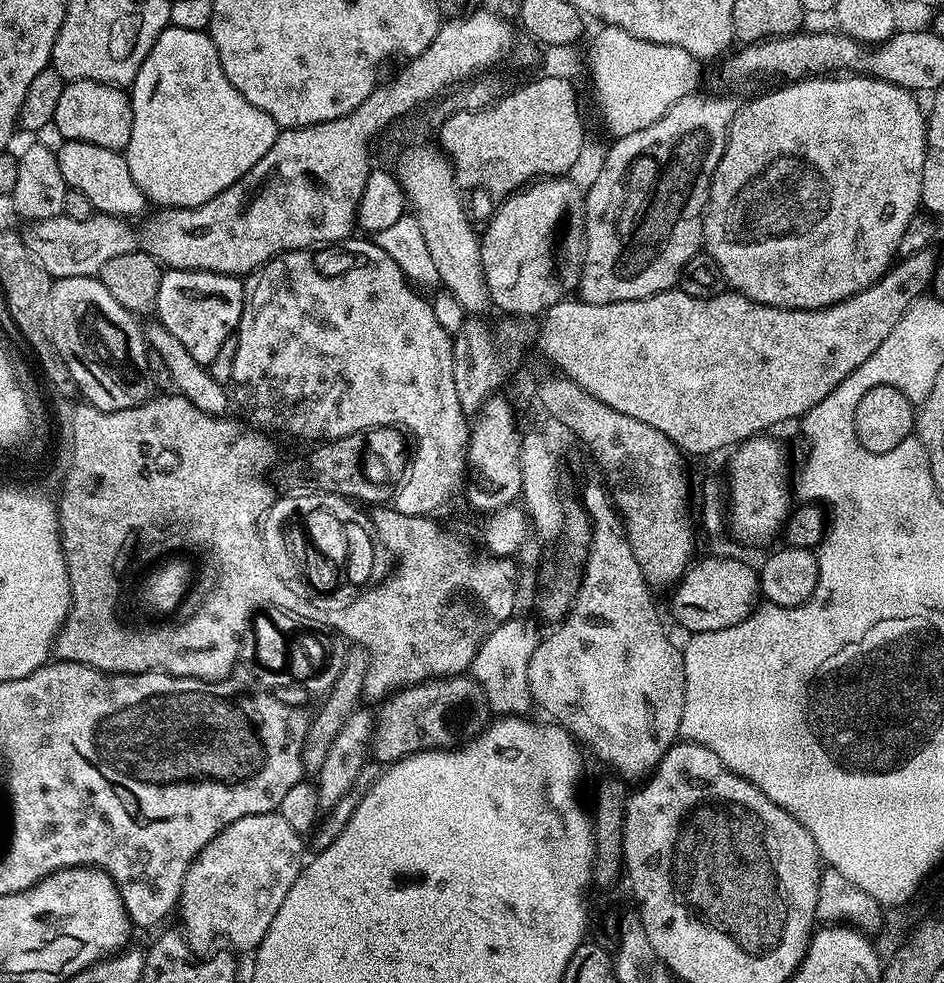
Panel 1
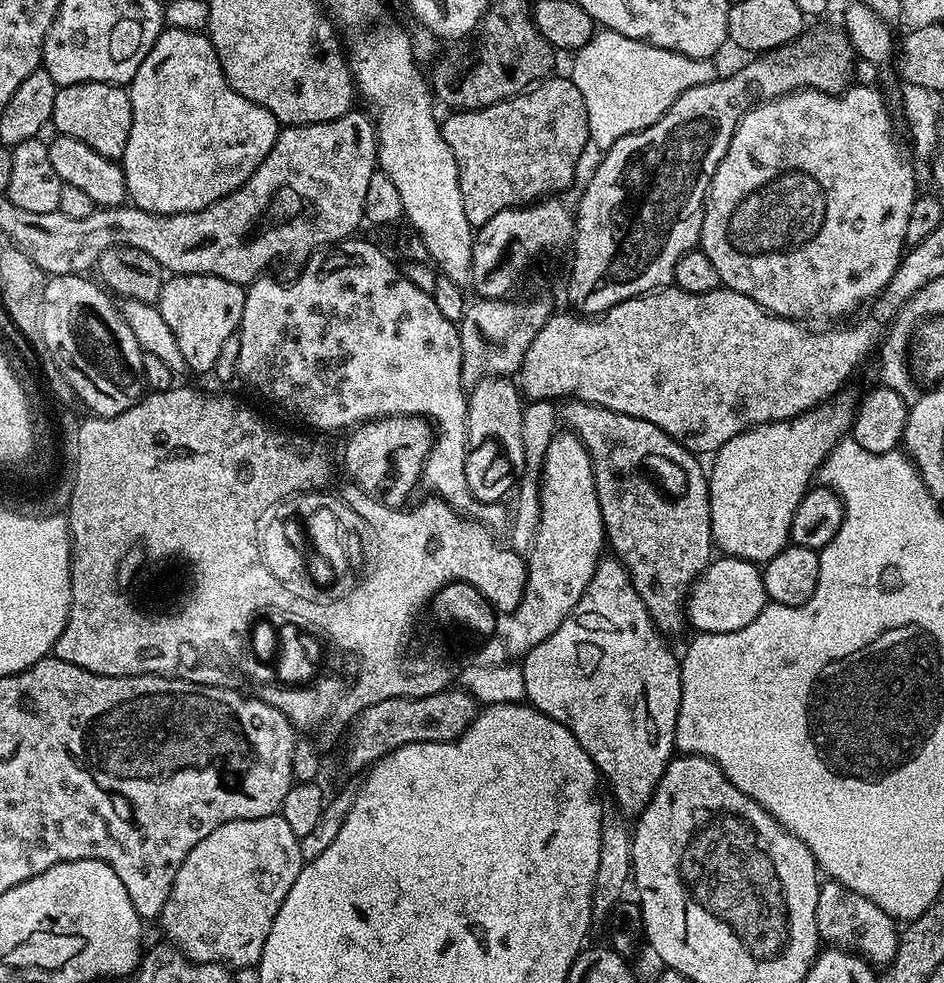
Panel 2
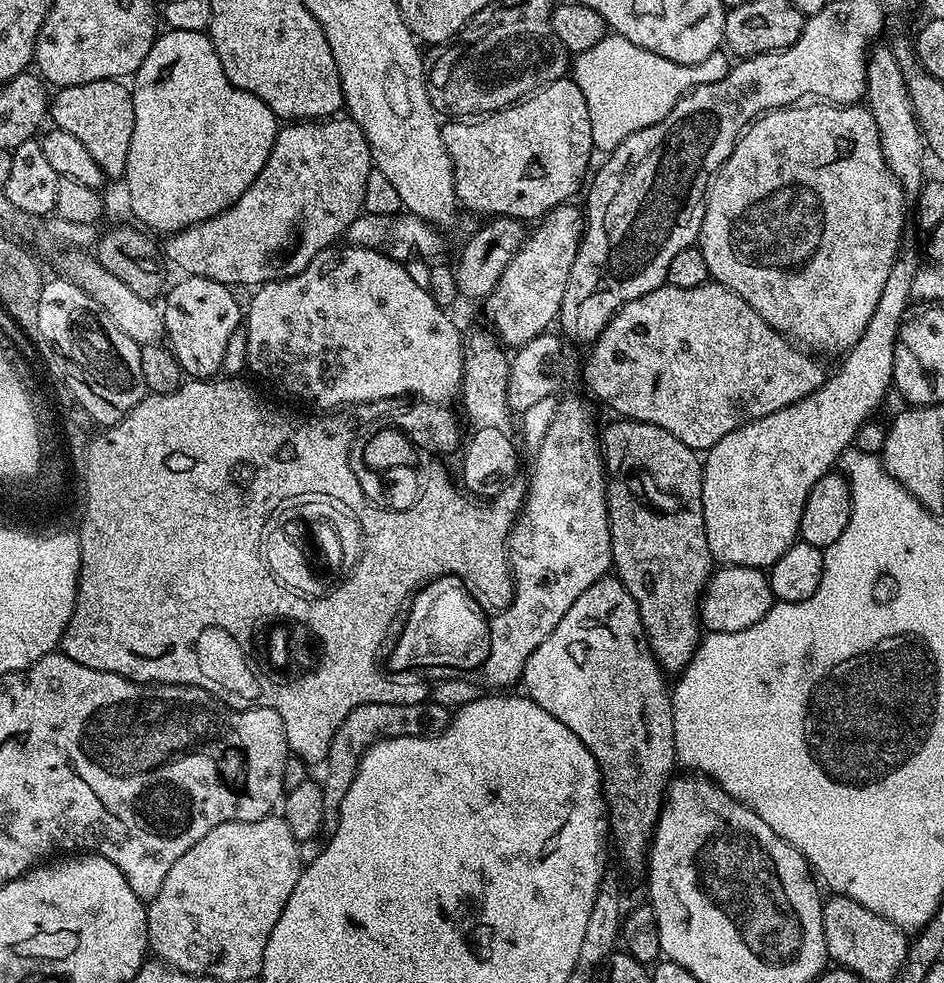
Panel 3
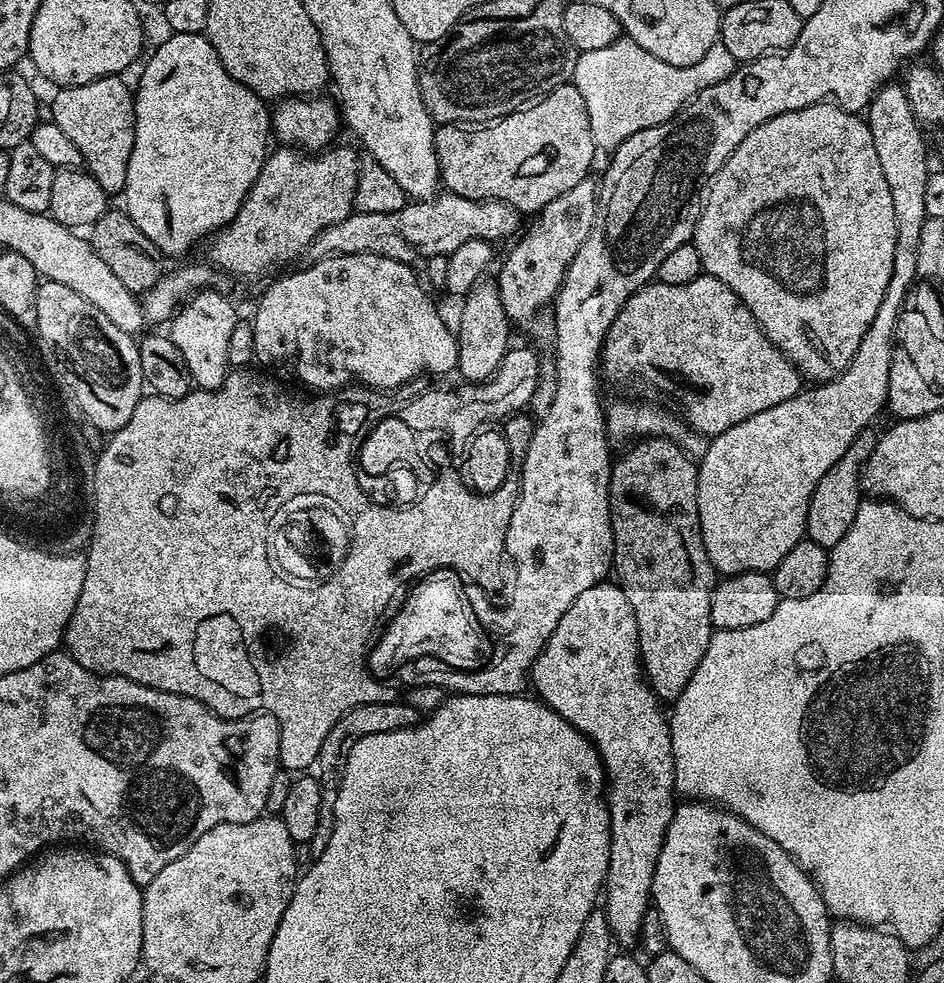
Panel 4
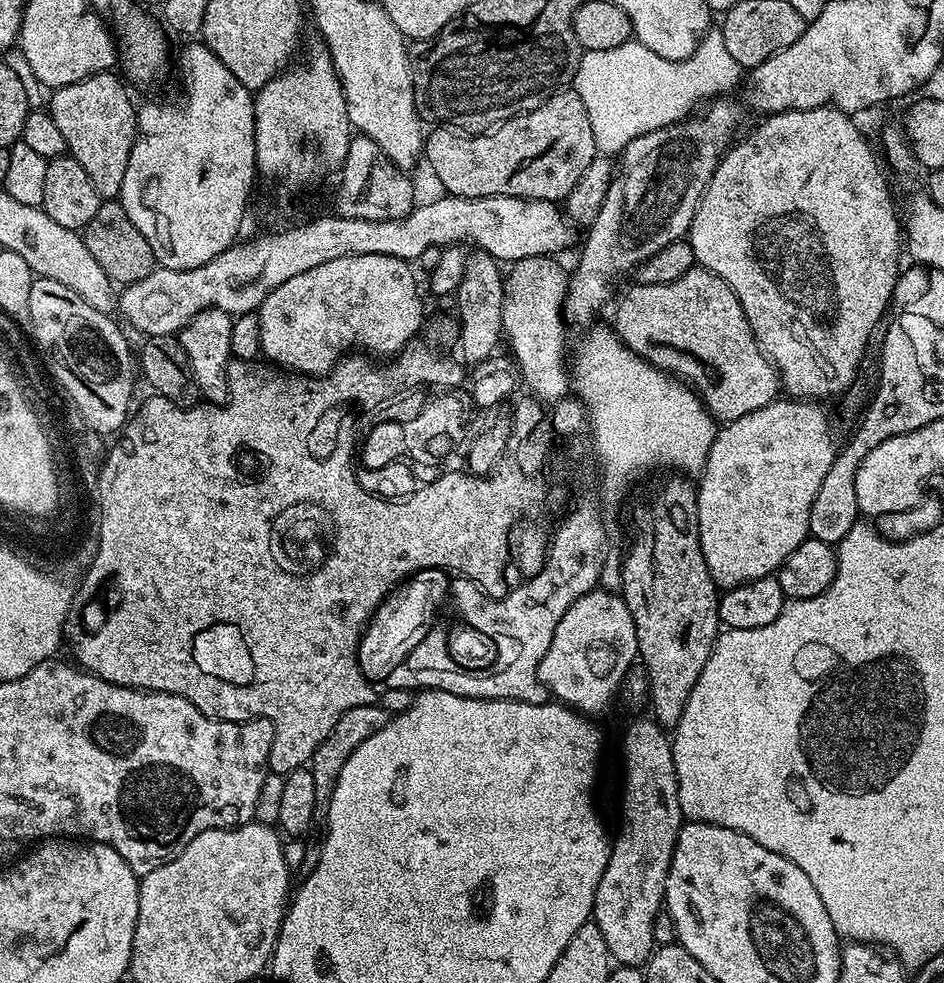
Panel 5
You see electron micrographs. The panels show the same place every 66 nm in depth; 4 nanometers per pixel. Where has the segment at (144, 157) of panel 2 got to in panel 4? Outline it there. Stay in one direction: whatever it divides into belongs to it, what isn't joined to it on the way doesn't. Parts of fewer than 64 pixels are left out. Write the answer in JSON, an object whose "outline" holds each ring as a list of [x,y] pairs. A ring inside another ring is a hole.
{"outline":[[[173,32],[165,37],[165,40],[153,50],[152,57],[148,61],[146,61],[147,59],[143,61],[145,64],[144,69],[140,72],[140,85],[135,85],[134,88],[136,102],[134,150],[130,150],[130,166],[126,170],[122,208],[132,219],[134,226],[138,226],[138,230],[142,230],[142,234],[146,234],[146,238],[150,238],[150,242],[154,242],[154,246],[158,246],[158,250],[163,252],[165,257],[172,258],[172,256],[186,255],[199,240],[201,242],[207,241],[221,228],[226,227],[234,218],[234,214],[238,214],[246,194],[254,186],[265,160],[270,155],[268,140],[270,141],[271,121],[269,105],[261,100],[258,94],[254,94],[254,90],[250,90],[246,86],[242,86],[242,82],[230,78],[230,74],[222,66],[222,58],[218,58],[218,54],[212,43],[208,41],[207,35]]]}

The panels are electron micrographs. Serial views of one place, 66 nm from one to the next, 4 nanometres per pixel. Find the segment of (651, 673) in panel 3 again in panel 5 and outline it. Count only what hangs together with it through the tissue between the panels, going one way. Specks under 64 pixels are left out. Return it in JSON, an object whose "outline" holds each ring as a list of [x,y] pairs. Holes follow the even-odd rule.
{"outline":[[[593,590],[578,598],[578,602],[574,602],[574,606],[562,614],[562,622],[558,622],[558,630],[554,630],[554,642],[550,642],[550,650],[546,650],[546,658],[542,658],[538,666],[538,674],[540,681],[559,703],[578,712],[593,714],[604,712],[611,706],[616,691],[621,691],[625,676],[637,660],[638,638],[634,630],[634,618],[630,618],[623,595],[612,590]],[[636,720],[628,728],[628,737],[620,748],[620,760],[624,763],[624,781],[620,784],[620,833],[617,836],[615,833],[612,840],[612,853],[608,859],[606,874],[602,874],[602,882],[598,882],[598,890],[594,894],[592,920],[598,926],[598,930],[602,930],[602,938],[606,938],[609,957],[617,965],[644,966],[654,951],[652,927],[655,916],[662,910],[664,879],[682,827],[672,741],[655,720]]]}

